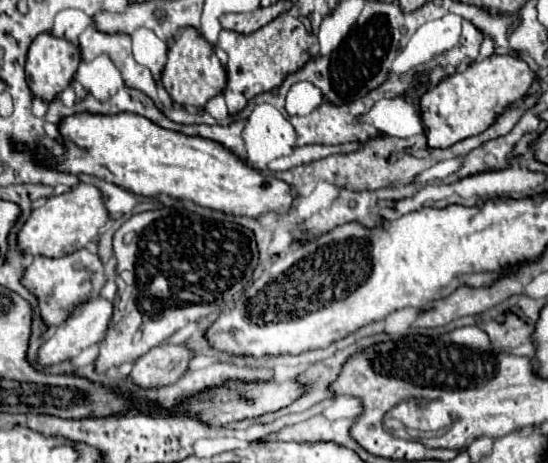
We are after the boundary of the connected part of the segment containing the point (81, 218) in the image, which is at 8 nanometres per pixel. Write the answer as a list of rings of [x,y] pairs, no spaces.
[[[81,182],[71,192],[61,196],[51,196],[43,206],[33,208],[31,216],[17,232],[17,250],[23,254],[31,254],[31,256],[39,254],[47,258],[67,256],[79,250],[81,246],[91,244],[99,234],[99,226],[103,226],[107,220],[109,218],[101,192],[95,186]]]

